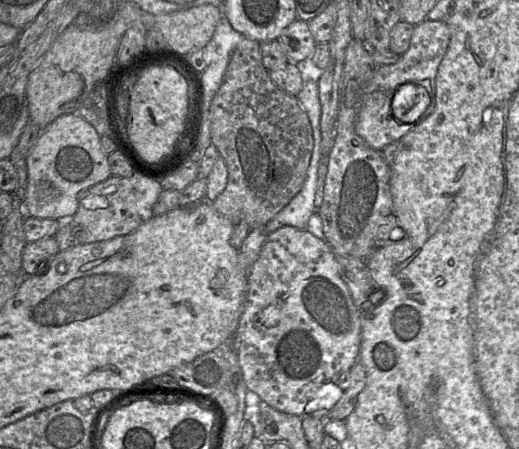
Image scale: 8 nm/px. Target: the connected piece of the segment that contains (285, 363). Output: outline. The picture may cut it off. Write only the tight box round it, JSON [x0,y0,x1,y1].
[235,226,361,419]

